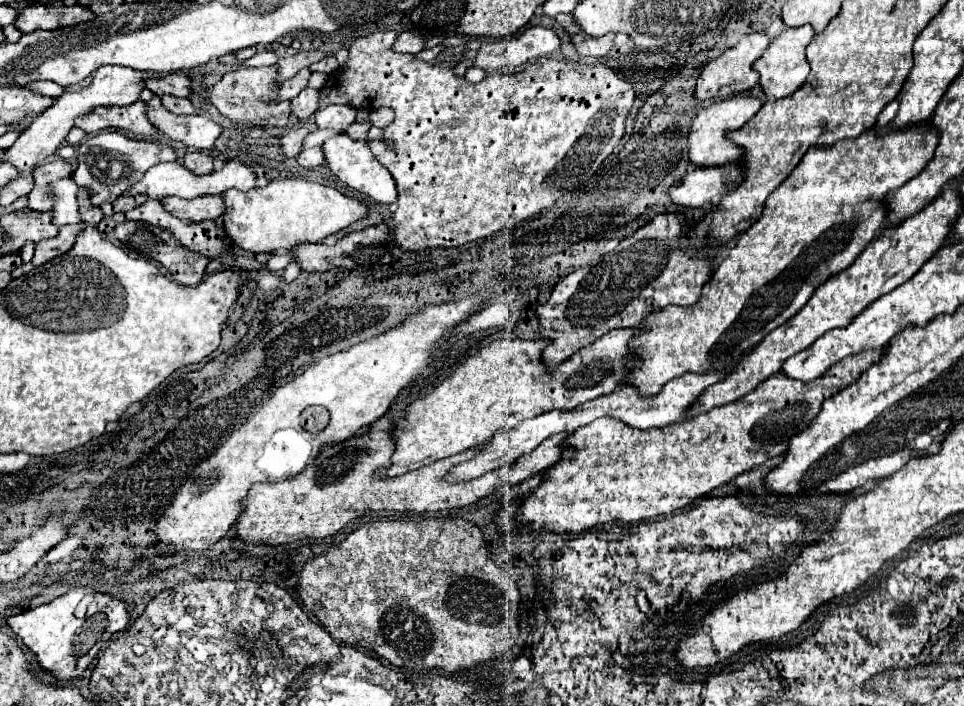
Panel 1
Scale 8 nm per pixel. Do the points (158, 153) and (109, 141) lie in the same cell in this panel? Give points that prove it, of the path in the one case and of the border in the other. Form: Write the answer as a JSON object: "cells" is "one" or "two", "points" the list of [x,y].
{"cells":"one","points":[[133,146]]}

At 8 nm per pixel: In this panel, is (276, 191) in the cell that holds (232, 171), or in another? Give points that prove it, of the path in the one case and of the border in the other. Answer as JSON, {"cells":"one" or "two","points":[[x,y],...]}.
{"cells":"two","points":[[223,195],[226,191],[229,191],[230,189],[237,189],[241,192],[248,192],[249,190],[252,190],[253,188],[257,187]]}

